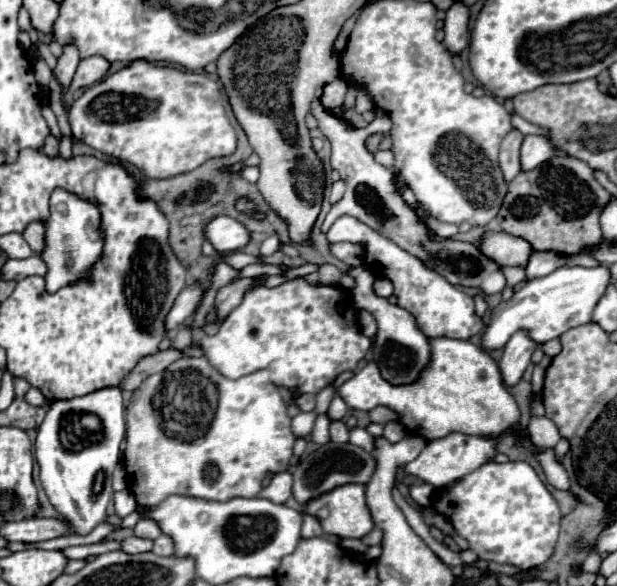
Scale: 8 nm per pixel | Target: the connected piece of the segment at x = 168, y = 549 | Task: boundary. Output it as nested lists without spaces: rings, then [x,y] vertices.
[[[160,536],[160,538],[154,540],[152,552],[156,556],[172,556],[174,554],[174,544],[172,544],[172,540],[168,536]]]

